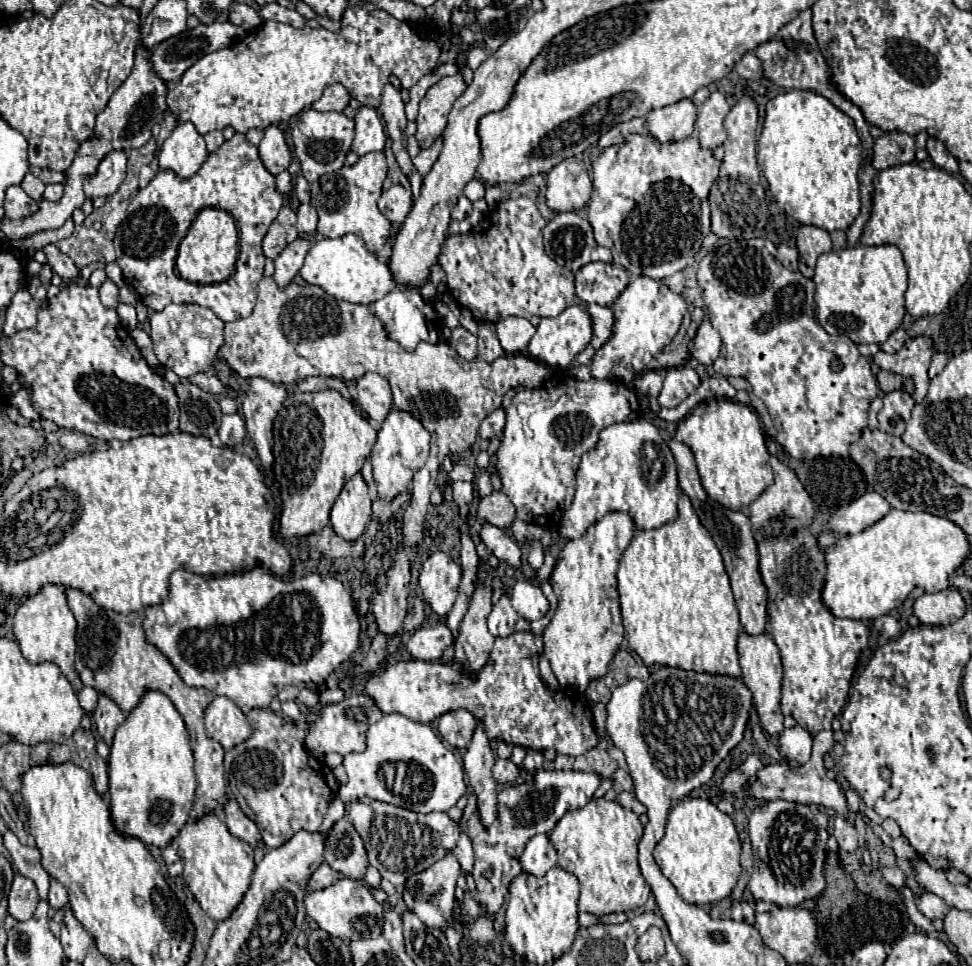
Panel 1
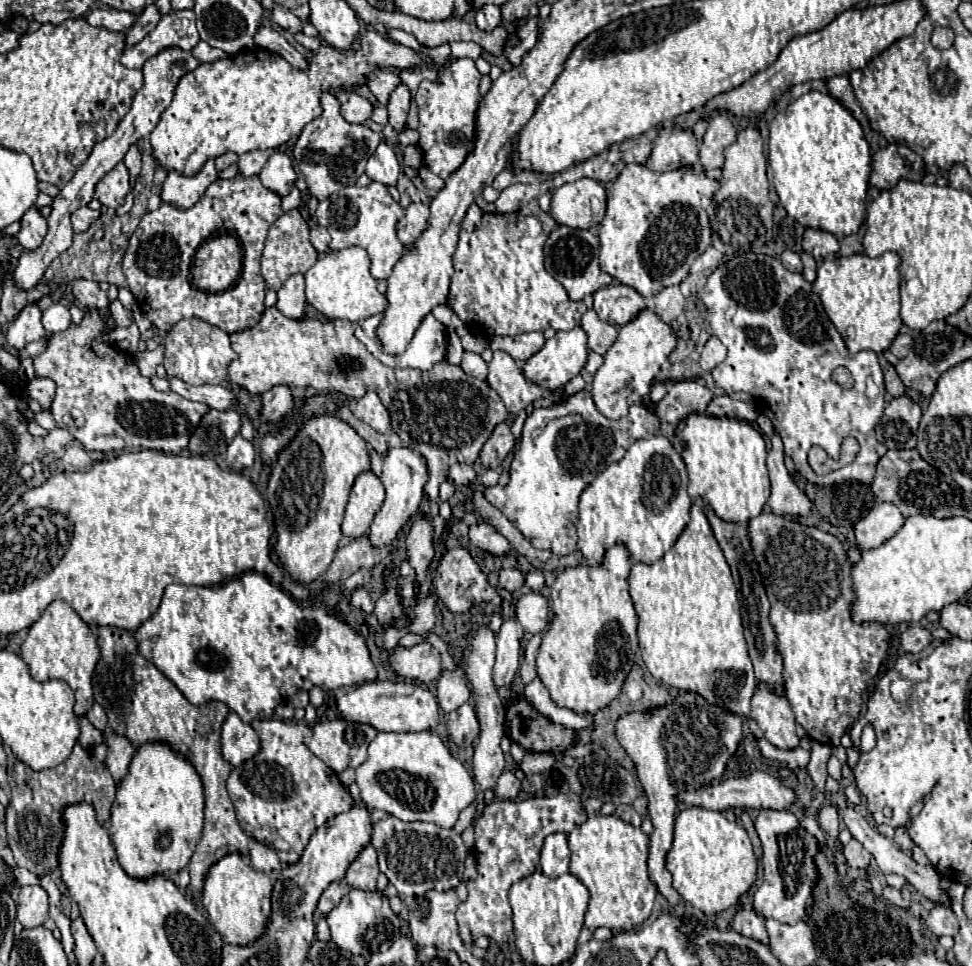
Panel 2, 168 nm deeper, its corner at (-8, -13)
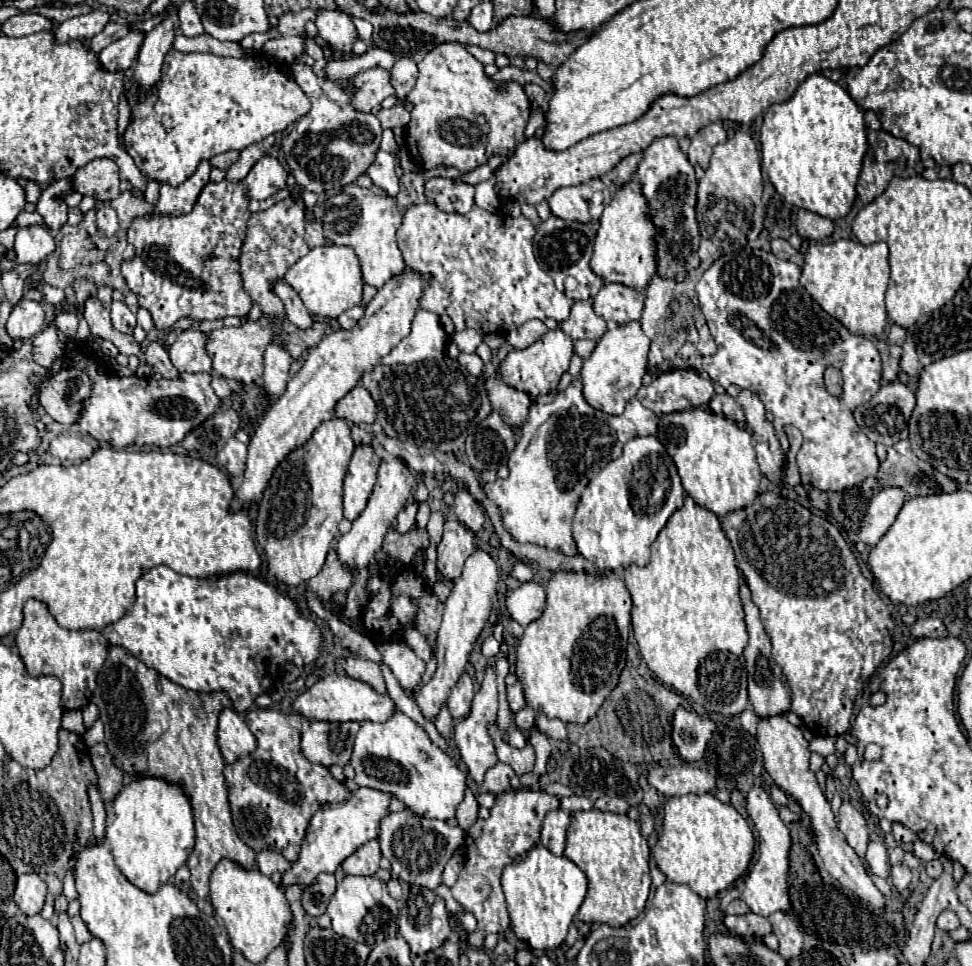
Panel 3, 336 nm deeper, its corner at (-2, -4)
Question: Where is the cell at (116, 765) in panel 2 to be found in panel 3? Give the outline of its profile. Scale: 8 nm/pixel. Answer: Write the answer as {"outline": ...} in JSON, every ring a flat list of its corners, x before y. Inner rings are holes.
{"outline":[[96,744,90,748,90,758,92,758,92,764,94,764,94,770,98,774,98,786,100,786,100,792,102,792,102,798,104,802,112,802,118,792,122,790,122,770,118,770,106,750,106,744]]}

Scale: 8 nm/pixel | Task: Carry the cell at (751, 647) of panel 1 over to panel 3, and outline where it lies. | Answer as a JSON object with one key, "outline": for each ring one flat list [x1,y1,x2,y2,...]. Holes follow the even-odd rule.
{"outline":[[784,714,770,716,770,718,760,718,760,722,758,722,758,744,760,744,762,754,764,754,766,772,772,776,772,780,778,784,778,788,782,788,790,798,794,798,800,804,800,808,810,816,812,830,814,830,814,836,816,836,816,844,818,844,818,854,820,854,828,874,832,878,836,878,842,884,842,888,856,894,868,906,884,910,886,908,886,896,874,886,874,882,870,880,870,876,868,876,866,868,862,866,858,854,846,842,844,834,840,832,840,828,836,824,830,802,826,800,822,788,818,786,818,780,816,780,814,772,810,770,810,750,808,750,810,742,802,736,802,730,792,726,786,720]]}

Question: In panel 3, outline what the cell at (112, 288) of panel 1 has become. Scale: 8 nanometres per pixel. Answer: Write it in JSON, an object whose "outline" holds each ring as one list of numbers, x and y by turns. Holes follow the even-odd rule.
{"outline":[[112,302,110,316,112,316,112,324,114,324,116,330,120,330,122,334,132,334,134,332,136,316,130,312,130,308,124,302]]}

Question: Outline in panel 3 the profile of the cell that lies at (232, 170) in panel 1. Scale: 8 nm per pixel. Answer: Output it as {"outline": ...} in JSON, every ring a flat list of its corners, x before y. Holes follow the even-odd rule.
{"outline":[[222,180,218,184,210,182,204,186,202,194,198,196,196,204,194,204,194,210,190,214,184,214,184,216,160,216,160,214,150,214,150,216,144,216,144,218,136,218,128,230,128,242,134,244,136,248,136,256,130,264,122,264,122,276,128,284,128,288,138,296,138,304,142,308,146,308,152,318,154,318,154,324,158,330,164,330,168,332,180,318,192,318,192,320,222,320,226,316,248,316,250,308,252,308,252,298,244,292,242,288,242,282,240,282,240,264,238,264,238,258,240,258,240,246,244,242,244,236,246,236,246,224,248,224,248,218,250,218,250,210,248,210,248,198,244,196,244,186,242,182,238,184,232,184,228,180]]}

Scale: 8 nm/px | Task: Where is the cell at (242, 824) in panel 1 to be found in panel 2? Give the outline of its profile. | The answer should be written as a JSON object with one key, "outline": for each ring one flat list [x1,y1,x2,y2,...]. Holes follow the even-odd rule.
{"outline":[[250,839,250,845,248,845,248,863,254,869,264,871,264,873,270,873,270,871,282,867,276,851,272,847,262,845,260,841,254,841,254,839]]}

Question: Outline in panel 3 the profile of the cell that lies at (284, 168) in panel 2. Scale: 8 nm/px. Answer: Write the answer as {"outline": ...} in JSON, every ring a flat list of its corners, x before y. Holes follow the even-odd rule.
{"outline":[[264,156,252,166,242,184,246,186,246,196,260,202,282,190,286,186,286,176,288,172,276,158]]}

